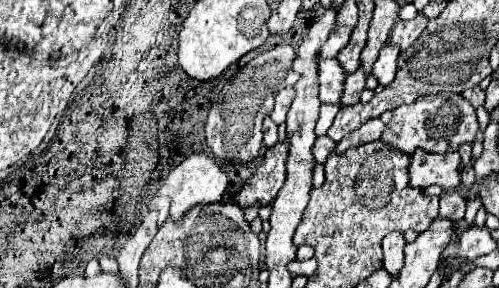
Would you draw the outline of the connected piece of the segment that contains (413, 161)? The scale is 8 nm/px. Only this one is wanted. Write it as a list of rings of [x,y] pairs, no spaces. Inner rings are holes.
[[[416,149],[410,157],[410,187],[428,187],[440,185],[444,191],[454,189],[460,185],[460,171],[458,171],[460,155],[458,151],[452,153],[426,153],[424,149]]]

